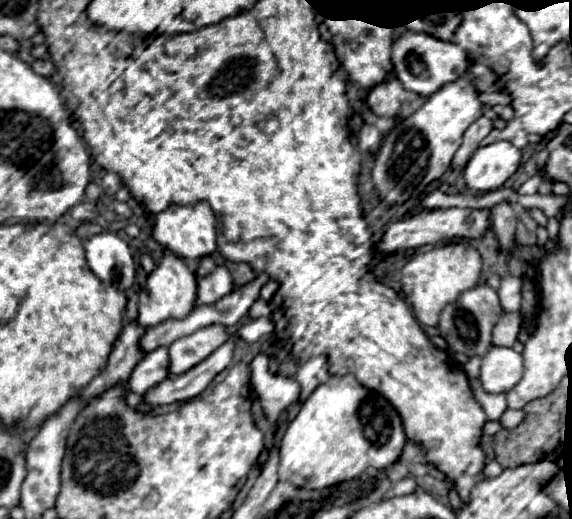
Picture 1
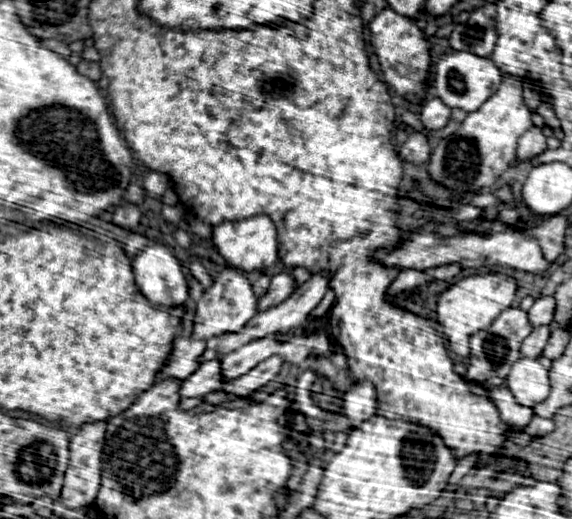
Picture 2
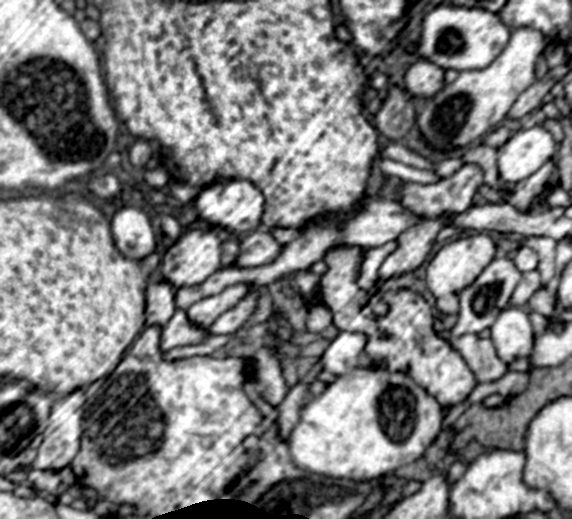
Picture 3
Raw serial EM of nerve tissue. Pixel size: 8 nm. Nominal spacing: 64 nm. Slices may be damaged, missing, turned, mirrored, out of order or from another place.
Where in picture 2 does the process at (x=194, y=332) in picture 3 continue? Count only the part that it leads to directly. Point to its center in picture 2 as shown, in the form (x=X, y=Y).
(x=206, y=379)

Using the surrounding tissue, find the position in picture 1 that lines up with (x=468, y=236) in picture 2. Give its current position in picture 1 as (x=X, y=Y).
(x=424, y=220)

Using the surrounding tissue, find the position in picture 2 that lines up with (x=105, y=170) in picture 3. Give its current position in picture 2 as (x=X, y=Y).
(x=123, y=202)

